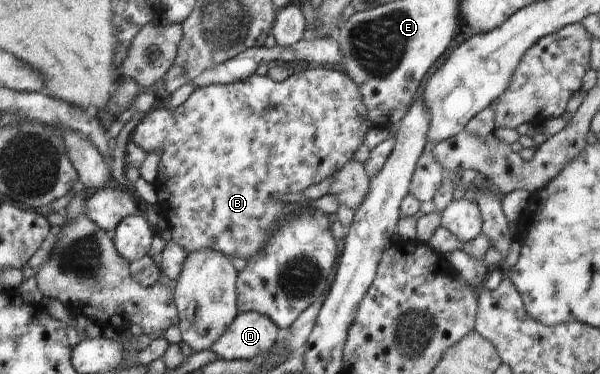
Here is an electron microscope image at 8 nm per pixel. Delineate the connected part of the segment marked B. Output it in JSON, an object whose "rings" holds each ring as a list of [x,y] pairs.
{"rings":[[[305,66],[301,71],[293,73],[281,82],[274,82],[269,76],[259,76],[252,74],[244,81],[233,84],[196,87],[190,97],[174,111],[166,108],[151,109],[141,123],[133,130],[131,141],[146,153],[160,153],[161,162],[159,165],[159,175],[156,179],[155,187],[159,197],[158,210],[166,224],[171,229],[172,240],[176,242],[187,253],[210,248],[230,259],[234,257],[246,258],[253,256],[254,252],[261,252],[267,244],[269,227],[283,215],[282,208],[286,203],[281,199],[286,193],[304,192],[306,188],[321,182],[324,178],[333,176],[347,161],[353,159],[356,150],[363,145],[366,132],[371,127],[367,118],[367,109],[362,103],[358,86],[338,67],[325,66]]]}

